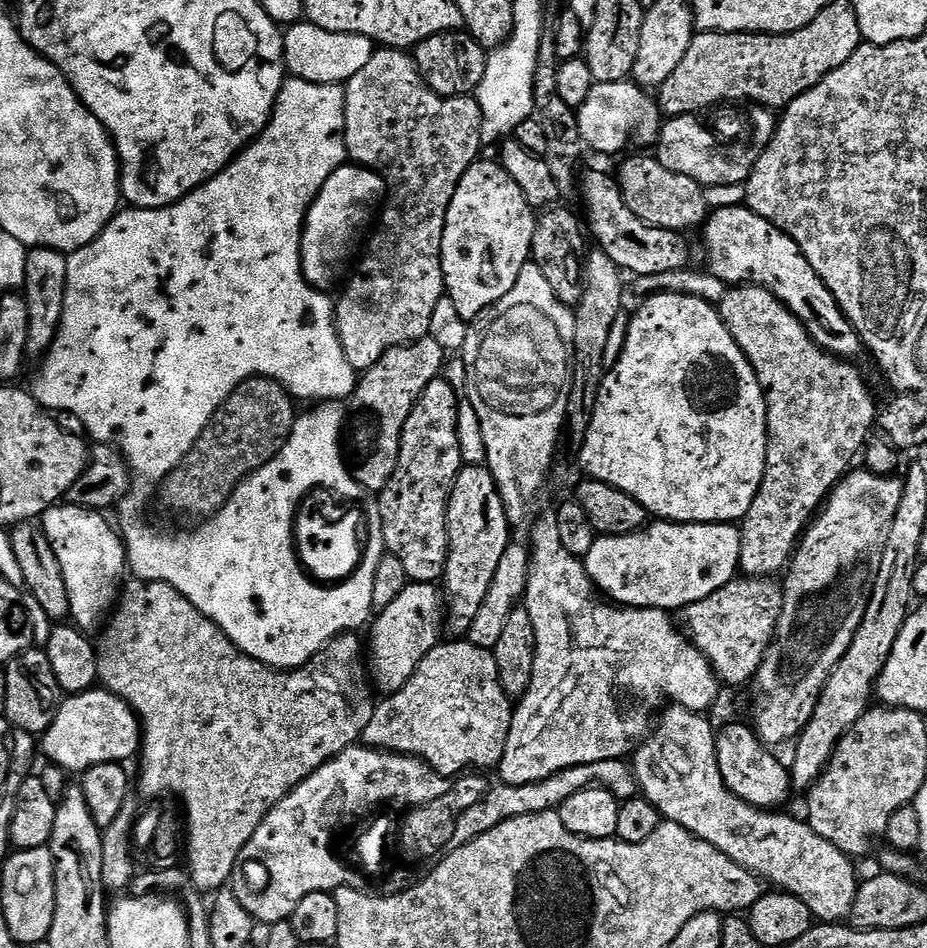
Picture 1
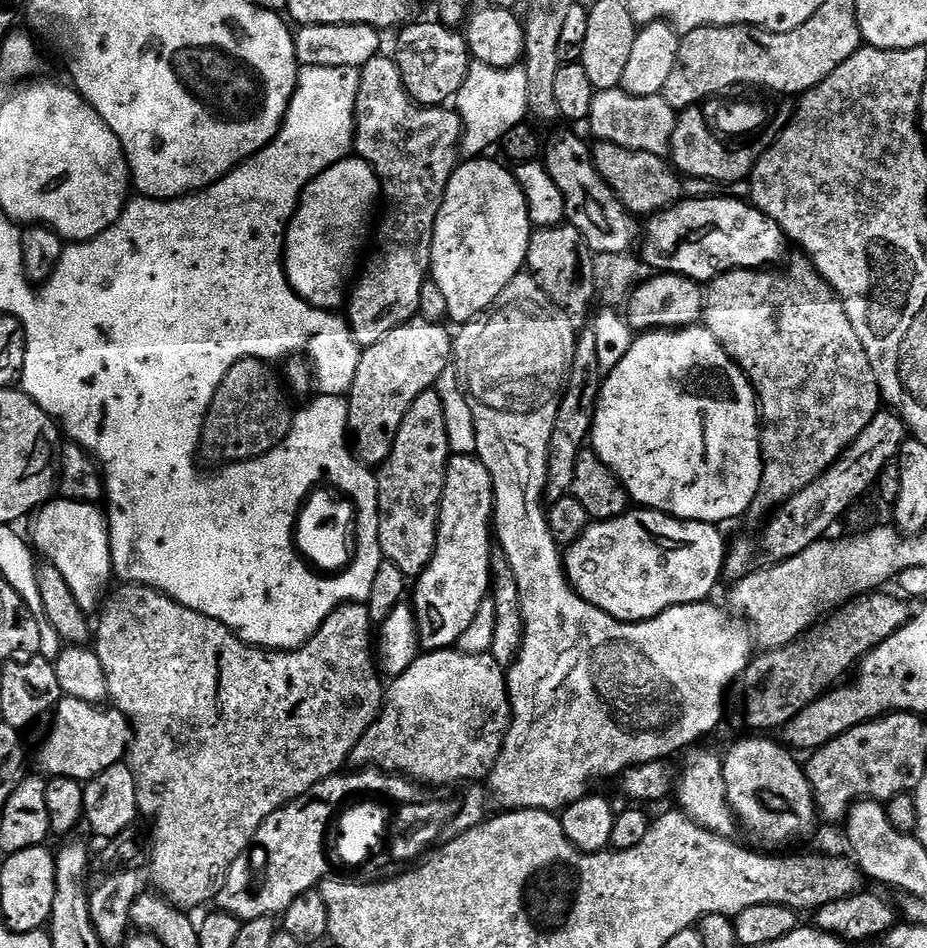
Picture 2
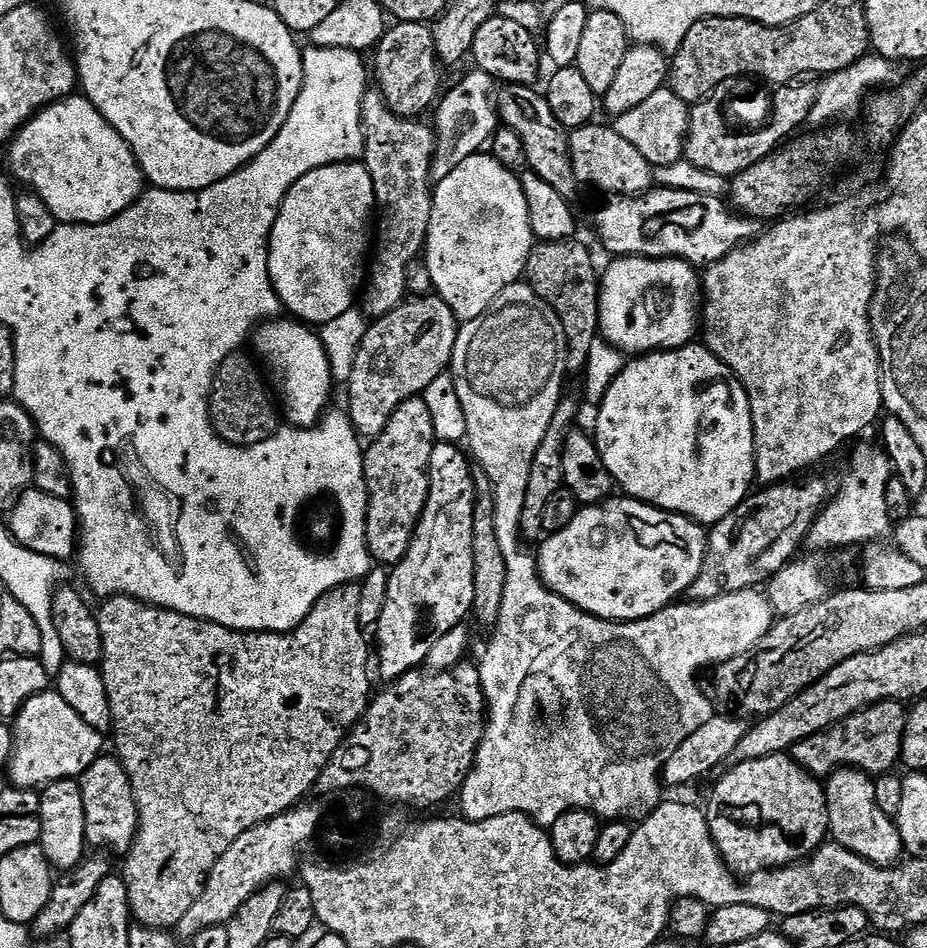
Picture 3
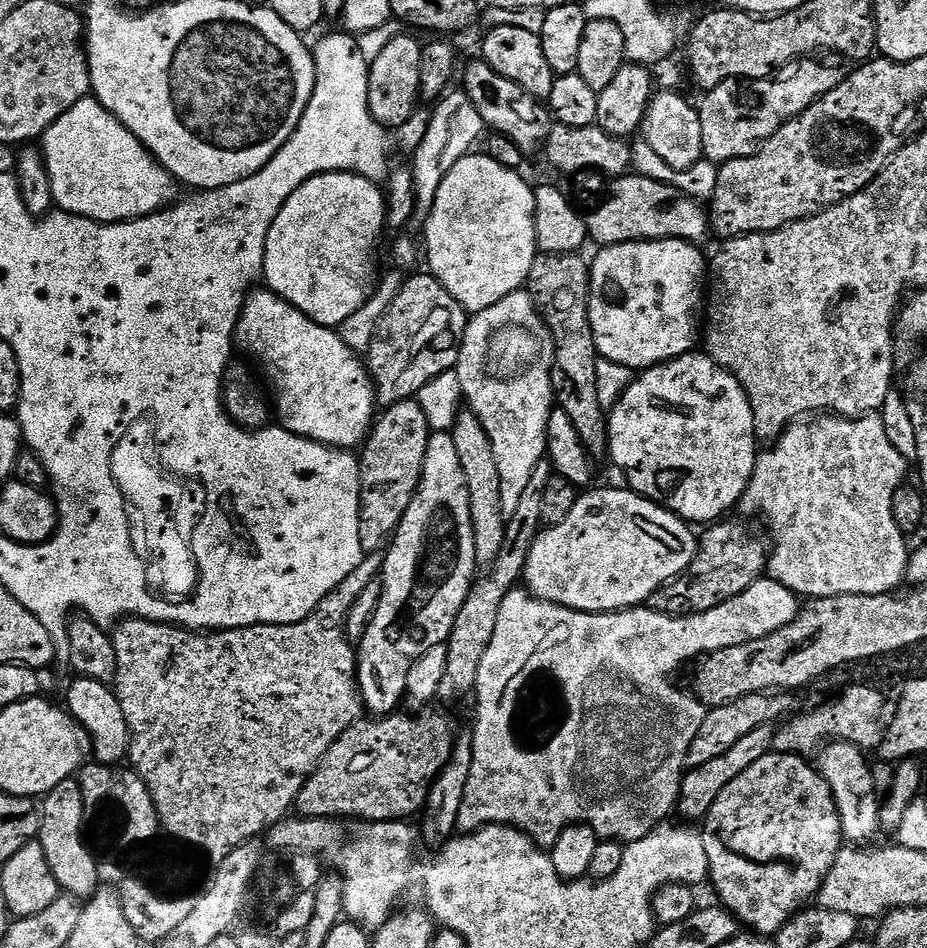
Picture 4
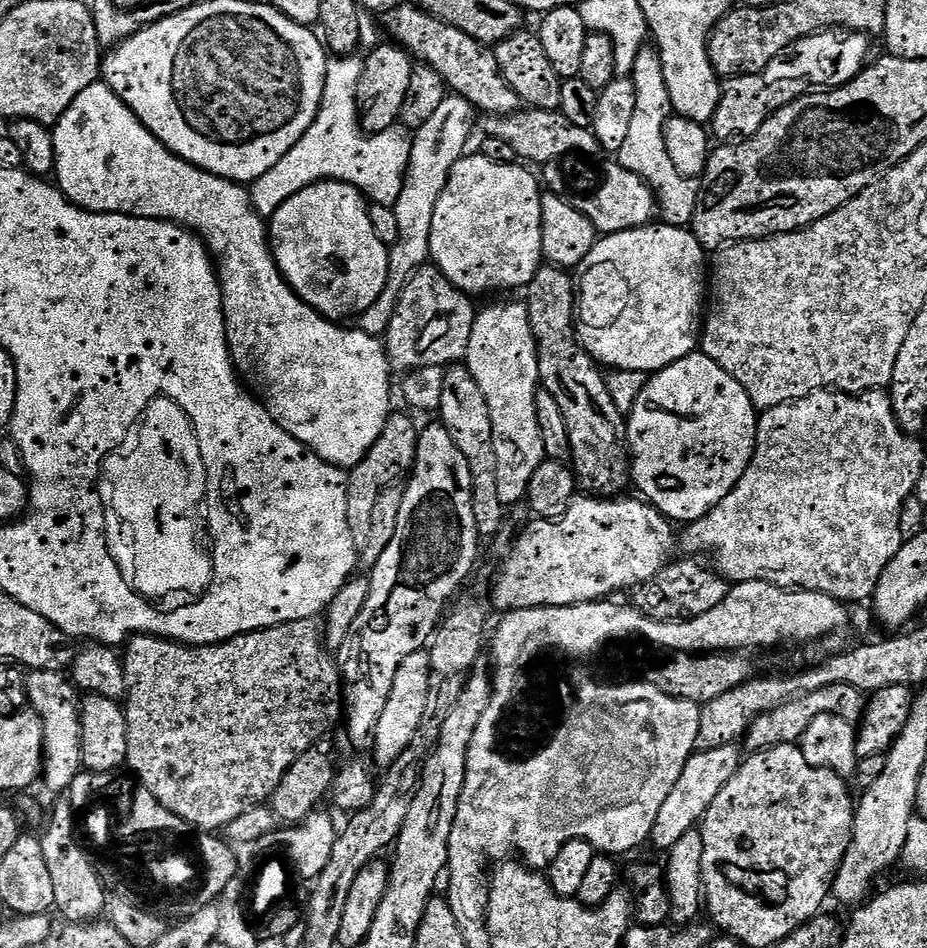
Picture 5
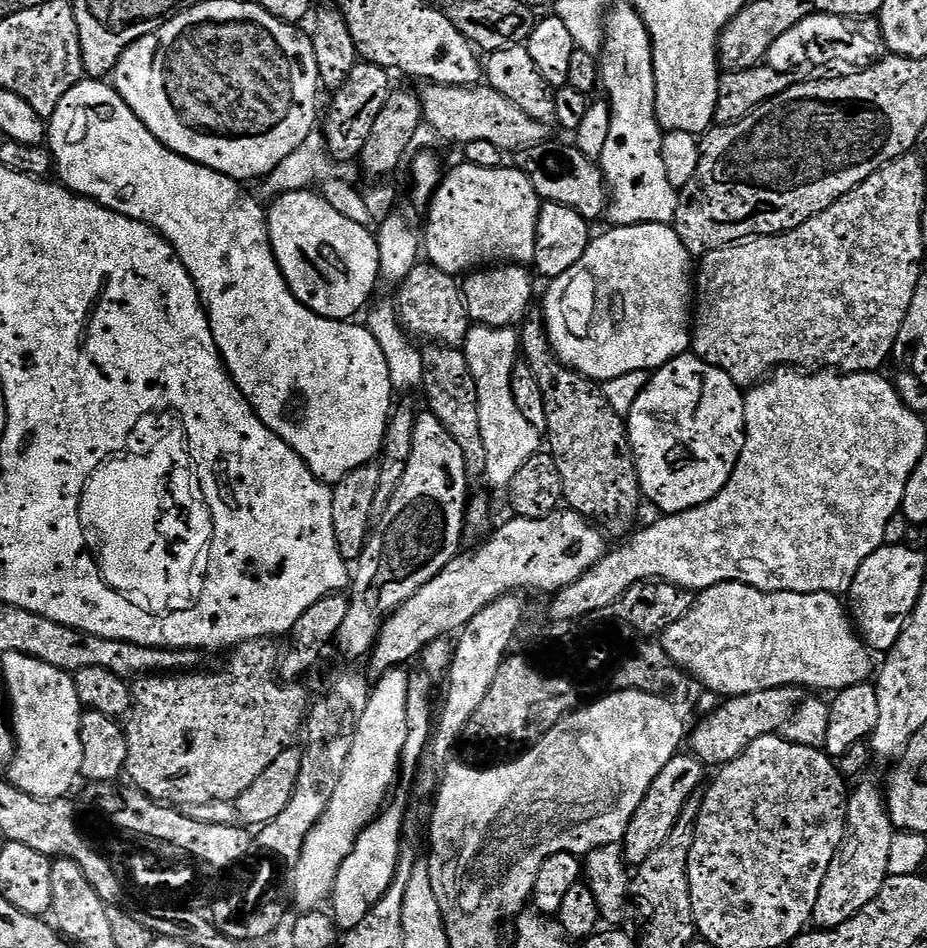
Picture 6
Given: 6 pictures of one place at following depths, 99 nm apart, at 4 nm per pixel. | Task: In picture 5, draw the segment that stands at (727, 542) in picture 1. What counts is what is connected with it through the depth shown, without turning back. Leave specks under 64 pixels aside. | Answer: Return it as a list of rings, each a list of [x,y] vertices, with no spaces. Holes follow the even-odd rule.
[[[580,494],[573,499],[568,508],[557,518],[557,520],[533,519],[532,525],[528,529],[521,531],[517,535],[514,543],[511,545],[508,557],[504,560],[504,565],[500,568],[500,573],[496,576],[496,585],[492,588],[492,604],[496,608],[501,608],[501,613],[511,612],[517,608],[534,607],[570,607],[572,604],[590,604],[603,601],[605,598],[612,598],[615,592],[620,592],[623,588],[635,590],[640,584],[645,584],[647,580],[653,580],[659,574],[660,569],[666,563],[664,551],[668,548],[668,543],[673,543],[674,532],[672,536],[673,525],[665,517],[661,516],[655,508],[649,506],[643,499],[624,500],[625,498],[593,498],[587,494]]]

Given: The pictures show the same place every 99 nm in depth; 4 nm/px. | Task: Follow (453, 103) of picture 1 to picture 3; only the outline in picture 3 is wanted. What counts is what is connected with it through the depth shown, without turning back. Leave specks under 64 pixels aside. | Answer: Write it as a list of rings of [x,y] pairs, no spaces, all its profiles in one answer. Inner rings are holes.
[[[369,90],[362,102],[364,155],[362,163],[374,182],[378,227],[374,232],[374,255],[370,275],[362,292],[362,311],[378,321],[404,303],[409,295],[406,270],[419,261],[428,243],[434,181],[431,174],[436,152],[436,133],[416,118],[399,116],[390,110],[378,90]]]

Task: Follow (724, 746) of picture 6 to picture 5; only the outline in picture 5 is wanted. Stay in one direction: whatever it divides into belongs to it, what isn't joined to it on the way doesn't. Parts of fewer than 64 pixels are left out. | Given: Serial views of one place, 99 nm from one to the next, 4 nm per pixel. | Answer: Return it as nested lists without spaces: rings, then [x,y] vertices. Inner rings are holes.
[[[832,684],[824,686],[816,691],[802,693],[794,696],[770,711],[766,711],[749,723],[746,732],[749,751],[764,751],[775,745],[797,743],[805,732],[810,722],[818,714],[830,713],[836,717],[843,718],[844,721],[854,724],[863,717],[864,696],[858,689],[848,684]]]

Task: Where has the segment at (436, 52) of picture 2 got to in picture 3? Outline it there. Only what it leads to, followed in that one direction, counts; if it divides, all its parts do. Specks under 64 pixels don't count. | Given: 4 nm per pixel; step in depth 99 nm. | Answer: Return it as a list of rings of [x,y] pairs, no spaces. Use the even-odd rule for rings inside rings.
[[[396,22],[385,31],[384,37],[381,38],[379,44],[374,49],[376,55],[376,72],[374,68],[374,80],[378,83],[378,91],[386,98],[386,102],[390,106],[390,110],[394,110],[394,114],[406,116],[409,118],[423,117],[423,112],[428,107],[431,109],[433,105],[441,99],[442,96],[442,65],[438,54],[436,53],[436,43],[432,37],[432,30],[428,24],[415,24],[414,22]]]

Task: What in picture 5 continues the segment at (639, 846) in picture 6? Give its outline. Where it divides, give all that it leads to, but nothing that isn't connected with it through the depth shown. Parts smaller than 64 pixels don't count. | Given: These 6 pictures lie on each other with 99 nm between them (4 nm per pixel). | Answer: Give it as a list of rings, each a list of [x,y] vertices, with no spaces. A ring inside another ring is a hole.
[[[735,743],[718,746],[716,749],[706,749],[704,751],[696,750],[692,757],[686,762],[678,782],[670,790],[670,794],[658,810],[656,820],[653,822],[652,832],[650,835],[650,844],[663,850],[671,850],[674,842],[686,834],[686,830],[697,827],[703,821],[706,810],[714,798],[734,778],[742,763],[742,755]]]

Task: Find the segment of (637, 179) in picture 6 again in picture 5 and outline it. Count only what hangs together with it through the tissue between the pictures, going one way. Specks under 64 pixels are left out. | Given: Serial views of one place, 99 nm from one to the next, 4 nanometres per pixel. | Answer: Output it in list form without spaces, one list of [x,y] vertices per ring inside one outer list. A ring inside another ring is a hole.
[[[645,46],[637,53],[630,79],[636,92],[636,101],[626,140],[618,151],[618,163],[642,178],[651,188],[653,197],[658,201],[659,219],[663,223],[687,229],[696,209],[698,184],[695,179],[678,174],[678,170],[674,170],[674,164],[670,162],[670,156],[666,154],[664,123],[670,119],[672,103],[662,74],[662,62],[655,47]]]

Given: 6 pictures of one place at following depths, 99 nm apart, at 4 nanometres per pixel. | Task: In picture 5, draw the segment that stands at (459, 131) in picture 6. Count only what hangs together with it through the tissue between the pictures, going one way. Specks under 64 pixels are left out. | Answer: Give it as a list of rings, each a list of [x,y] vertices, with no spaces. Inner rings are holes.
[[[541,108],[517,110],[506,116],[489,115],[485,120],[488,121],[484,124],[483,135],[506,142],[506,146],[510,146],[510,150],[514,150],[514,154],[521,161],[529,160],[524,161],[529,165],[543,166],[552,160],[563,161],[573,154],[580,154],[576,152],[592,152],[598,148],[591,130],[572,125],[559,110],[554,112],[547,112]]]

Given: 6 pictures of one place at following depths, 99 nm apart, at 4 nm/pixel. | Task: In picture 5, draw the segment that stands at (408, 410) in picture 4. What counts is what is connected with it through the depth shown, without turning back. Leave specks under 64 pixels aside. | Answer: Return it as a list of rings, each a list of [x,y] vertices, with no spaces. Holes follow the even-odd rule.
[[[389,415],[388,425],[382,430],[378,442],[370,446],[370,450],[348,472],[348,489],[346,490],[346,518],[357,542],[366,538],[366,530],[370,526],[370,513],[374,510],[374,502],[378,502],[378,494],[386,490],[393,482],[405,474],[411,473],[412,463],[416,461],[416,438],[418,424],[408,416]]]

